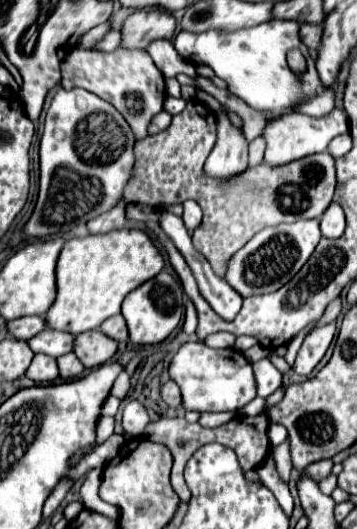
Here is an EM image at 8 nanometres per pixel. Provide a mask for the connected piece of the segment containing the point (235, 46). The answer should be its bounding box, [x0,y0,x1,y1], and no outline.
[175,19,321,117]

